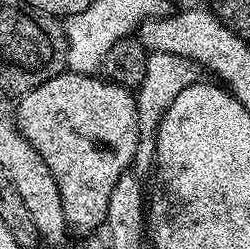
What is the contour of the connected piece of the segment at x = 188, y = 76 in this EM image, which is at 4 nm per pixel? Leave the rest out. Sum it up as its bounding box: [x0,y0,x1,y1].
[131,51,201,180]

